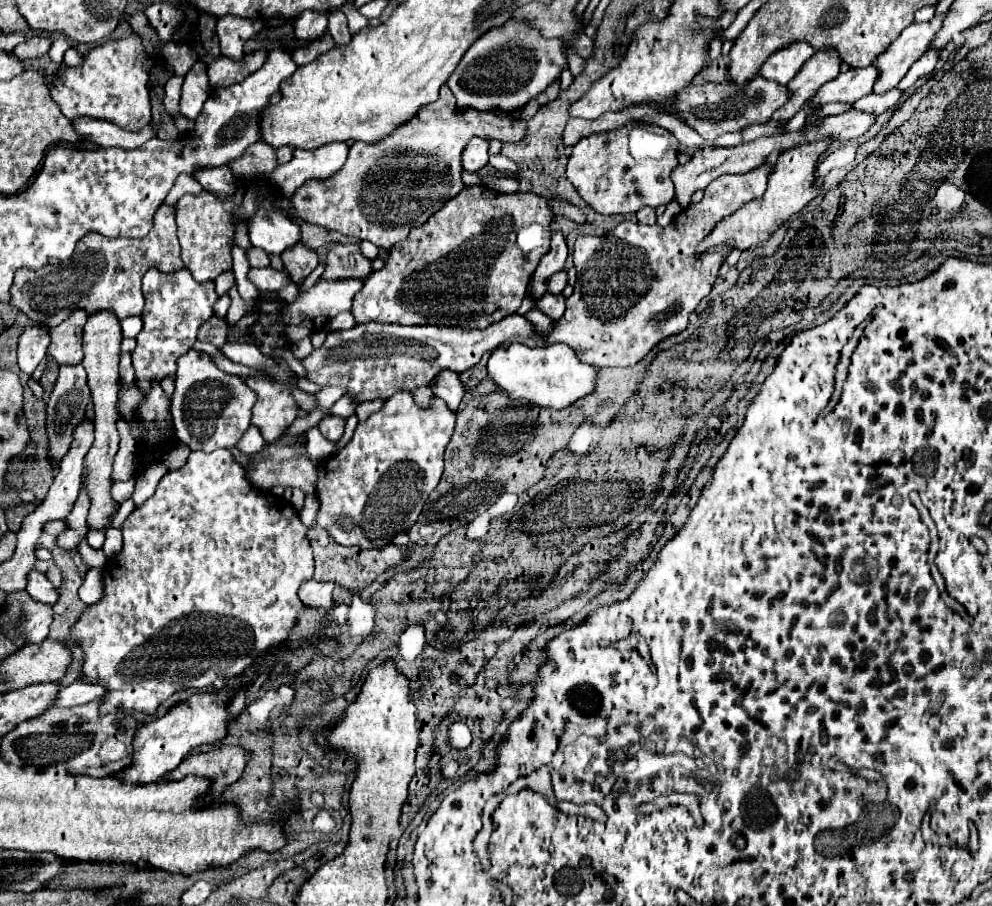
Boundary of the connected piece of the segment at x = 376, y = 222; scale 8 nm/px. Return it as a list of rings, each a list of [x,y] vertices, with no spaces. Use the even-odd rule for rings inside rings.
[[[444,84],[438,100],[422,106],[400,130],[376,144],[354,142],[346,164],[334,176],[304,182],[292,198],[294,214],[304,222],[390,248],[462,190],[460,154],[472,136],[516,142],[522,138],[524,126],[526,122],[520,118],[496,118],[482,110],[460,110],[454,94]],[[402,158],[408,158],[408,162],[402,162]],[[376,178],[386,180],[386,186],[370,186],[370,180]]]

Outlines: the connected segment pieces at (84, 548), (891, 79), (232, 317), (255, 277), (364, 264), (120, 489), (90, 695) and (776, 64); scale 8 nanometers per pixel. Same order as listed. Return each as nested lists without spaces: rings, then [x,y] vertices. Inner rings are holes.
[[[84,538],[80,543],[80,549],[78,549],[78,551],[89,569],[104,568],[106,566],[106,562],[108,562],[107,557],[102,550],[92,549],[88,545],[86,538]]]
[[[944,14],[932,18],[932,20],[924,22],[924,24],[910,24],[910,26],[884,50],[884,54],[880,54],[880,56],[872,62],[872,66],[876,66],[876,70],[878,70],[878,80],[876,80],[874,88],[872,88],[872,94],[886,94],[888,90],[892,90],[892,88],[906,76],[906,72],[910,70],[910,66],[928,50],[928,42],[932,42],[932,38],[936,36],[936,32],[940,30],[942,20],[944,20]]]
[[[236,288],[230,290],[230,298],[232,298],[232,304],[230,304],[230,310],[228,310],[228,314],[226,314],[226,320],[228,320],[228,322],[236,322],[236,320],[240,320],[240,318],[244,316],[246,304],[244,304],[244,300],[238,296],[238,290],[236,290]]]
[[[250,268],[248,272],[248,278],[250,282],[262,292],[262,290],[280,290],[288,284],[292,284],[292,278],[286,274],[286,272],[280,272],[280,270],[274,270],[274,268]]]
[[[334,244],[326,256],[324,280],[366,278],[370,274],[370,260],[364,258],[356,244]]]
[[[130,480],[130,482],[118,482],[118,484],[112,486],[112,498],[116,502],[122,502],[122,500],[132,496],[132,490],[134,490],[134,480]]]
[[[74,682],[68,684],[60,690],[58,698],[54,700],[54,704],[50,708],[64,708],[64,706],[78,706],[78,704],[88,704],[92,700],[100,700],[100,696],[104,694],[102,686],[94,686],[94,684],[82,684],[82,682]]]
[[[792,42],[788,46],[776,50],[764,62],[764,66],[760,66],[760,74],[766,80],[774,80],[778,84],[788,84],[812,54],[814,54],[814,48],[808,46],[808,42]]]

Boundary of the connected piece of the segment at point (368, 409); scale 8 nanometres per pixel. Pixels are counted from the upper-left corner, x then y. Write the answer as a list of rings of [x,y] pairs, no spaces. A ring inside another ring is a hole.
[[[375,400],[374,402],[364,402],[356,408],[355,414],[358,420],[366,420],[370,414],[377,412],[382,408],[383,401]]]

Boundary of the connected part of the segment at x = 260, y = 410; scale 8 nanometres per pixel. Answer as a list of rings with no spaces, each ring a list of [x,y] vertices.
[[[278,362],[276,370],[268,370],[276,384],[270,384],[268,380],[246,378],[248,386],[258,394],[258,402],[252,408],[252,424],[260,428],[266,442],[274,442],[296,418],[296,400],[290,396],[290,390],[286,390],[292,386],[288,382],[290,372],[292,370],[286,364]]]

